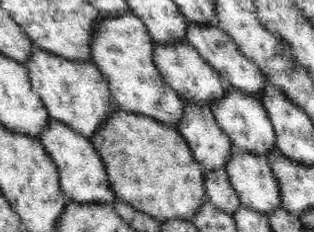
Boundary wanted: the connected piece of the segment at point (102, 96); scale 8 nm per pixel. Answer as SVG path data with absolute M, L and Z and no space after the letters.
M38 46L33 47L29 59L23 63L33 92L41 96L50 117L67 125L79 135L93 137L117 107L111 102L109 82L91 61L69 61Z

